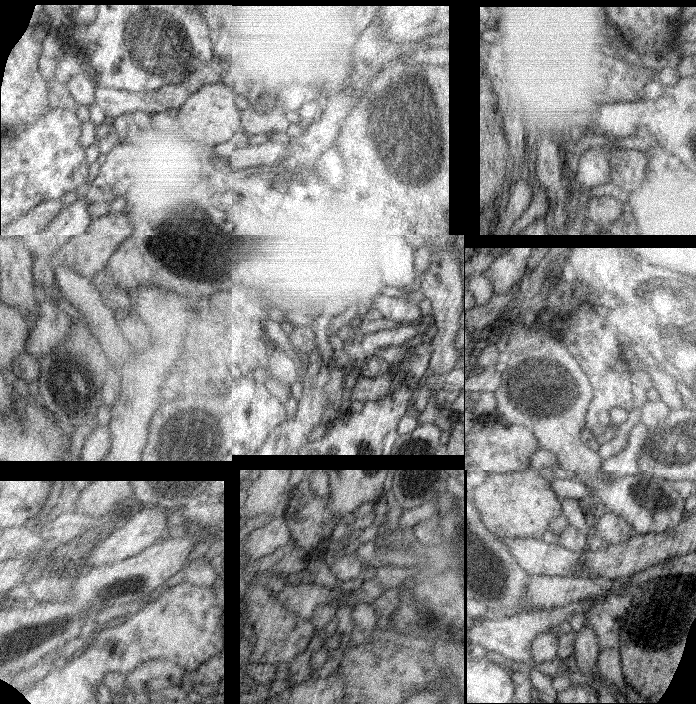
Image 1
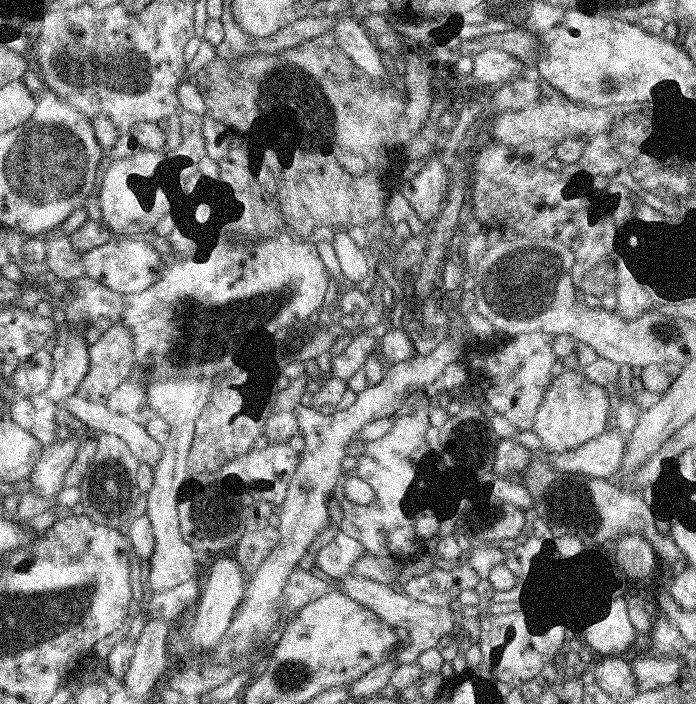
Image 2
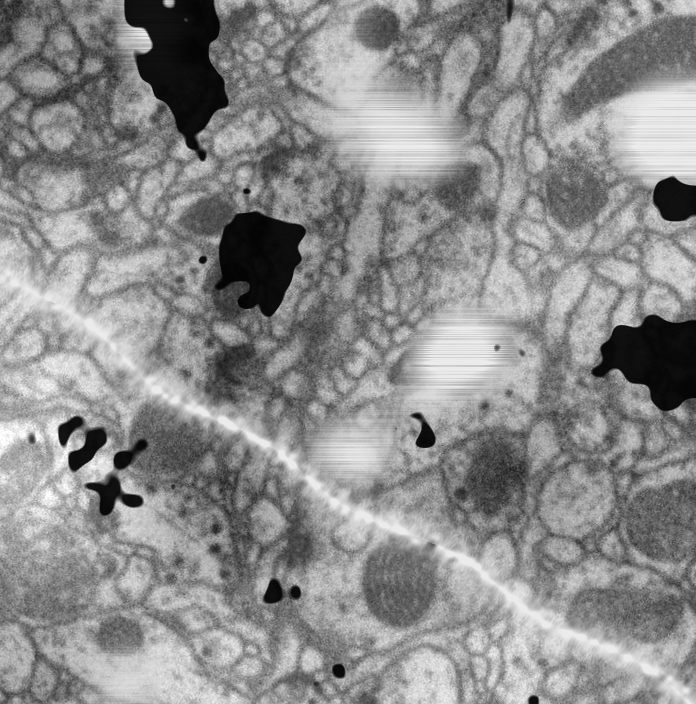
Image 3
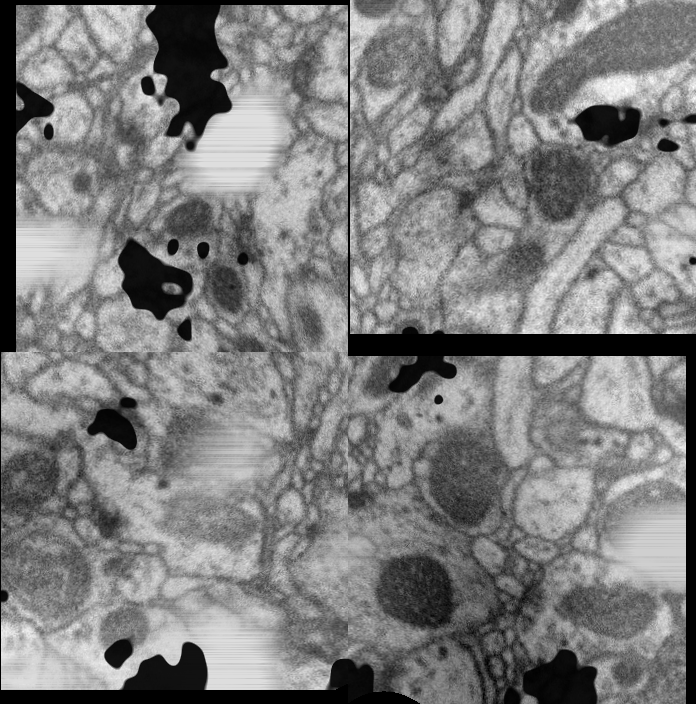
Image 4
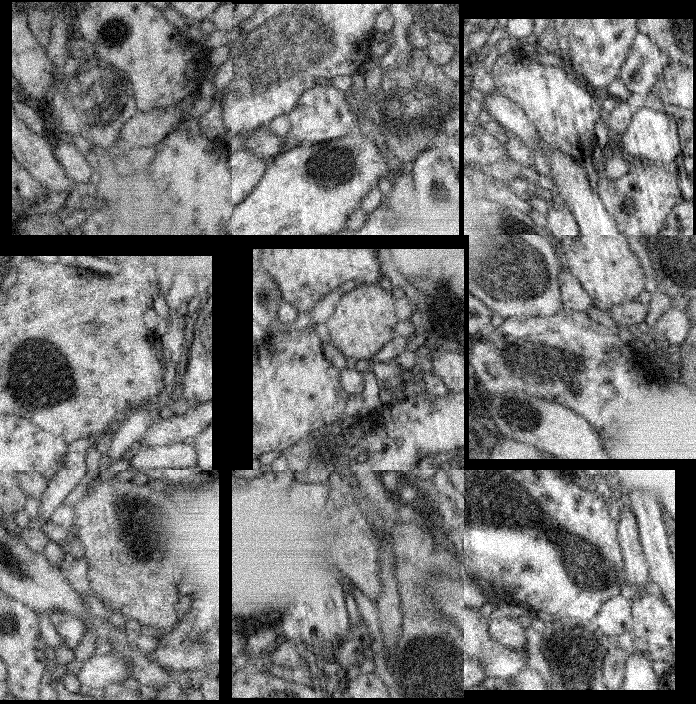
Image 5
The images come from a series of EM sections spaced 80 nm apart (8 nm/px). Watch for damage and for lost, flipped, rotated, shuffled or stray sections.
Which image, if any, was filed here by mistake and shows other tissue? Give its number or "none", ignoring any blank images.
none

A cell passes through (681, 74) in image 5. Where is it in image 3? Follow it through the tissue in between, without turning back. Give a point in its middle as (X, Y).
(36, 78)

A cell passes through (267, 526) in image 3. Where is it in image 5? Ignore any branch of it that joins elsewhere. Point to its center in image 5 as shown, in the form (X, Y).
(183, 286)

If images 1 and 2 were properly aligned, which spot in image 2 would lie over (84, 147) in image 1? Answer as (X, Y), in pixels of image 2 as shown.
(34, 302)

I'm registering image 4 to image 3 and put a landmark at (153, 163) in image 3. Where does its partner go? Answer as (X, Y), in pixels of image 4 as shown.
(156, 163)

